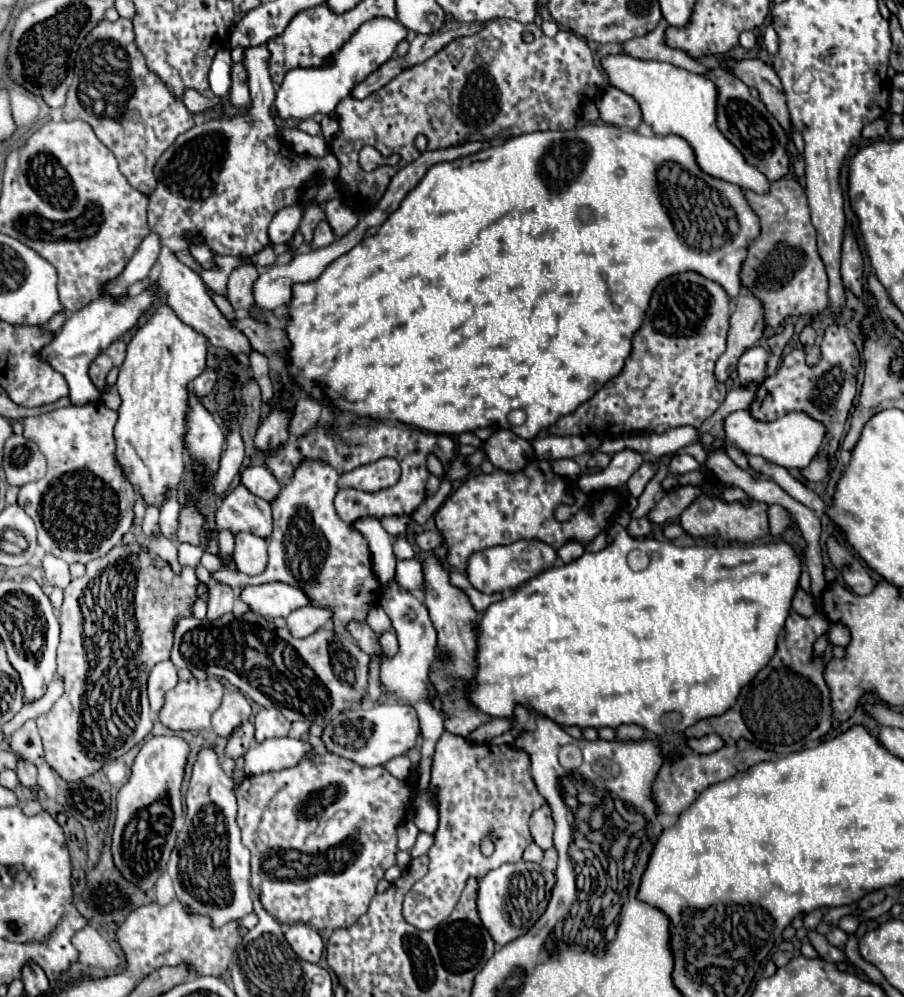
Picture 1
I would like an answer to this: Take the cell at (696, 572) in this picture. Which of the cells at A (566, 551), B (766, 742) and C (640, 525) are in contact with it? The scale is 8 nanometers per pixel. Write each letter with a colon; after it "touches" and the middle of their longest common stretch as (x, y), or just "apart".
A: touches (574, 559)
B: touches (741, 688)
C: touches (635, 537)

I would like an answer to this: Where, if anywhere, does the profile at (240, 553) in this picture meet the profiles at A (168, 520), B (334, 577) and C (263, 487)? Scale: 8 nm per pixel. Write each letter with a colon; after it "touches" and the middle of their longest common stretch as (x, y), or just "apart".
A: apart
B: touches (265, 566)
C: apart

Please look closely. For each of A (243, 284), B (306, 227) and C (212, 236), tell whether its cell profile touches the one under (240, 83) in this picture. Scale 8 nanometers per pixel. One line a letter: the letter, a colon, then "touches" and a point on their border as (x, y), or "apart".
A: apart
B: apart
C: touches (248, 86)

